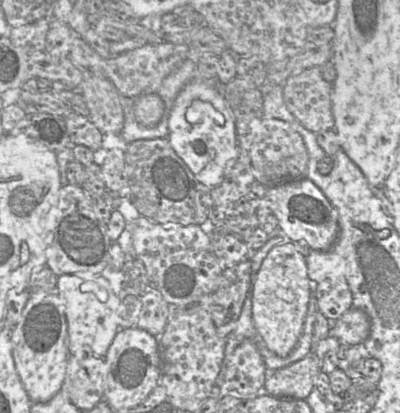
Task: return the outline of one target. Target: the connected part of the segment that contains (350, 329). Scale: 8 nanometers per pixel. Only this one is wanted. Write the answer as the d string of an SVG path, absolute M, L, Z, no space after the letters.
M352 307L338 320L331 321L329 335L335 337L340 344L357 346L364 343L370 330L369 317L363 311Z

